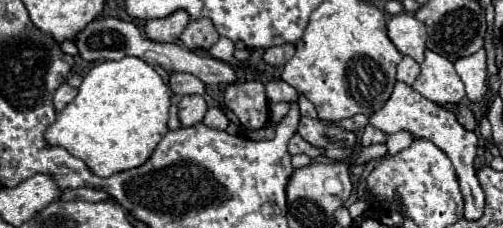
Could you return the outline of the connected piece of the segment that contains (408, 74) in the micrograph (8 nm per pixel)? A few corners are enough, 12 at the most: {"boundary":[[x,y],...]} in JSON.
{"boundary":[[403,57],[397,81],[411,85],[421,73],[419,63]]}

